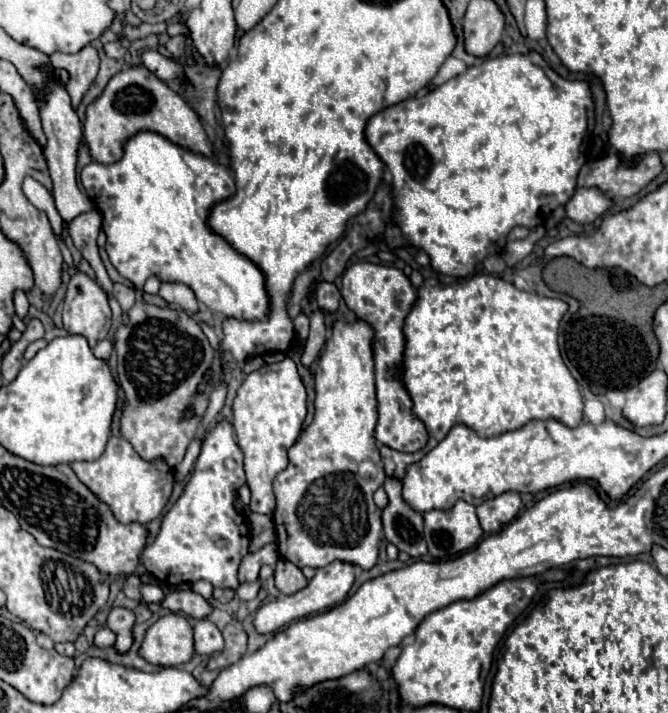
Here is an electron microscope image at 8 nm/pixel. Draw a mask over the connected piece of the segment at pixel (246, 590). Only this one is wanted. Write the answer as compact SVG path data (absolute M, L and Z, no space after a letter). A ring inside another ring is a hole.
M258 578L255 582L243 582L239 588L237 588L237 596L241 600L253 600L257 596L261 583Z

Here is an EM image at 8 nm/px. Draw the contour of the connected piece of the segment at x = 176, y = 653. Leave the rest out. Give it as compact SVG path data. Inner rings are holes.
M167 614L145 632L139 656L153 666L181 666L193 656L193 628L181 614Z

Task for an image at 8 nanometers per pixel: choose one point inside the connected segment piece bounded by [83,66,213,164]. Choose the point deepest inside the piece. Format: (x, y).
(135, 99)

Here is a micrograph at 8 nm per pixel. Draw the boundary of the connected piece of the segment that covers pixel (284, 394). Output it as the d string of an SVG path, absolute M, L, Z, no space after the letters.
M287 356L281 362L267 364L257 372L251 372L247 380L237 390L233 402L233 428L237 434L237 444L245 456L245 476L251 490L251 510L259 514L273 514L273 478L287 468L287 450L295 444L307 408L307 392L297 372L295 362Z

